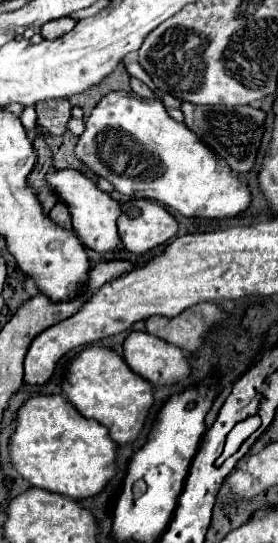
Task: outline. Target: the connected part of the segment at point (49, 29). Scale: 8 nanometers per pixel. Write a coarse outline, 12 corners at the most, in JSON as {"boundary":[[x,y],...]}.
{"boundary":[[62,17],[42,25],[44,39],[58,39],[72,31],[76,21]]}

